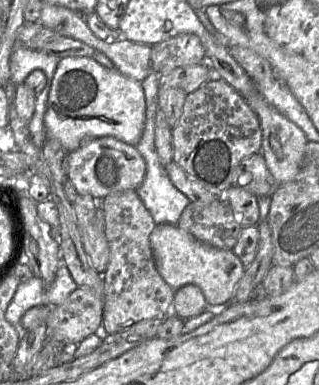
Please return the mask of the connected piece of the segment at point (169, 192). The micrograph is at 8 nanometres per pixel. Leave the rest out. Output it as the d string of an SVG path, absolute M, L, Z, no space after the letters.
M151 71L149 76L141 82L146 101L145 125L140 141L136 145L137 150L146 163L146 174L142 184L136 192L145 207L152 215L156 224L177 225L183 210L190 204L190 200L180 192L169 179L165 167L160 163L155 147L155 118L158 109L158 90L160 75Z

